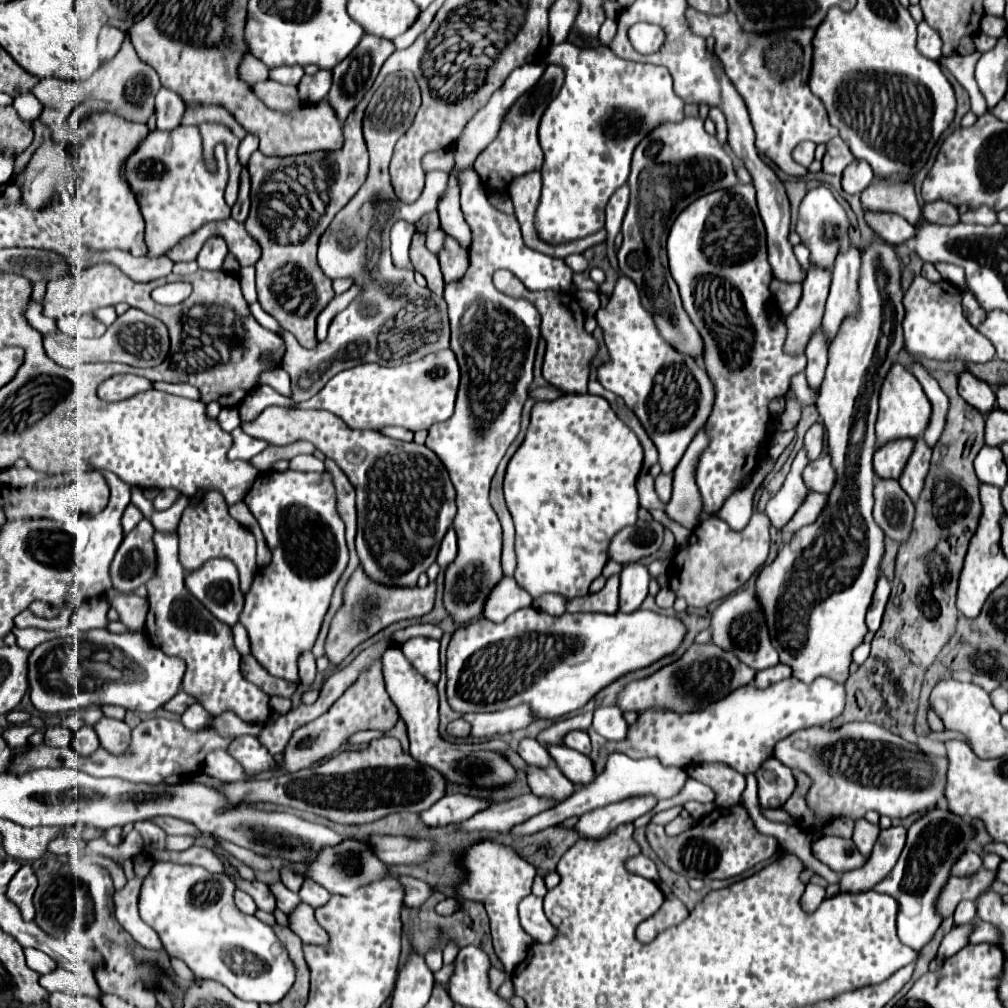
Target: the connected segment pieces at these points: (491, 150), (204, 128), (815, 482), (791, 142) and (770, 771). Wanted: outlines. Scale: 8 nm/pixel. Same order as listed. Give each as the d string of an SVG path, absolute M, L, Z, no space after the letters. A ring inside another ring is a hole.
M548 65L544 75L540 77L540 83L526 91L514 105L512 111L508 111L508 119L504 119L504 127L500 127L500 135L478 155L474 167L484 183L486 189L506 189L508 183L516 175L524 175L524 171L540 169L542 167L542 149L538 145L538 123L548 107L548 103L556 97L556 91L560 91L564 83L564 71L558 67Z
M200 123L198 125L202 135L202 147L204 147L204 163L208 171L216 173L216 159L214 159L214 147L216 143L226 143L226 155L230 165L230 181L226 187L226 203L232 207L238 197L238 185L240 185L240 171L242 165L238 163L238 145L240 139L222 123Z
M824 453L816 463L808 463L802 477L806 479L808 487L818 493L830 493L836 483L836 469L828 453Z
M694 7L686 9L686 21L694 35L700 37L714 37L716 39L716 57L722 61L726 75L730 77L732 85L742 95L750 119L756 131L756 147L760 153L770 157L784 173L788 175L806 175L808 169L800 167L792 159L792 149L802 141L814 141L814 143L828 143L838 135L838 129L830 125L828 113L824 103L810 91L808 87L808 71L802 69L802 47L800 43L792 39L780 39L774 43L770 51L764 53L766 67L762 67L762 55L760 55L760 37L754 31L744 31L738 23L734 11L726 11L722 15L708 15L700 13ZM778 79L790 79L790 81L778 81Z
M774 757L768 759L768 763L760 767L760 771L756 771L756 779L758 779L758 799L762 809L782 807L796 789L796 779L792 771Z

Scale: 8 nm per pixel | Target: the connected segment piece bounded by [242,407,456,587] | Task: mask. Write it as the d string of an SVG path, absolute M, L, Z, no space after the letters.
M266 407L256 419L242 423L242 429L256 439L268 439L272 445L288 445L296 439L306 439L314 443L316 449L320 449L326 457L334 459L358 491L356 551L364 573L378 585L416 587L420 573L424 573L436 561L442 537L456 515L454 485L434 451L414 441L404 443L390 439L378 431L348 431L340 419L328 415L326 411L284 411L284 407Z

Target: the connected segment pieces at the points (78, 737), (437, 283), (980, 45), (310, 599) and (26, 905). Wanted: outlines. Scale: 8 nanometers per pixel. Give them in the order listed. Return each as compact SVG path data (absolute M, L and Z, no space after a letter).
M82 727L80 731L74 733L72 739L72 749L80 755L92 755L100 747L100 739L92 727Z
M416 231L412 245L410 245L410 257L414 267L426 277L428 281L428 289L432 289L436 295L442 295L444 291L444 279L442 279L442 271L440 271L440 263L438 263L438 255L430 253L424 245L424 233Z
M980 31L980 33L974 35L974 43L976 43L976 49L984 53L984 51L990 51L990 49L996 45L996 39L994 39L994 37L988 37L988 35L984 35L984 33Z
M268 471L256 477L256 483L244 497L252 515L258 519L266 537L266 545L272 553L270 575L268 565L260 567L250 591L246 593L246 605L240 613L240 623L246 627L252 655L264 665L270 675L298 683L298 657L304 651L312 651L324 615L330 607L332 591L348 565L348 549L344 541L344 521L336 513L336 493L332 477L324 473L300 473L300 471Z
M22 865L16 875L12 877L12 881L8 883L6 889L6 897L12 899L24 913L24 917L36 917L36 909L34 909L34 891L36 891L36 875L32 871L30 865Z

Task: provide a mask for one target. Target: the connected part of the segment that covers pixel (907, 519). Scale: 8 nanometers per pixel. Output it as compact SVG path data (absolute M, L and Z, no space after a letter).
M874 479L874 521L896 543L906 543L914 523L914 503L898 483Z

